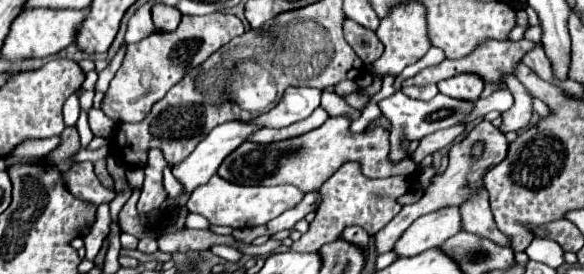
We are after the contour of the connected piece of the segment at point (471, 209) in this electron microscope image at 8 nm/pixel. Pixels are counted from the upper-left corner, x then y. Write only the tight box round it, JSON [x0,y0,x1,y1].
[460,190,510,246]

